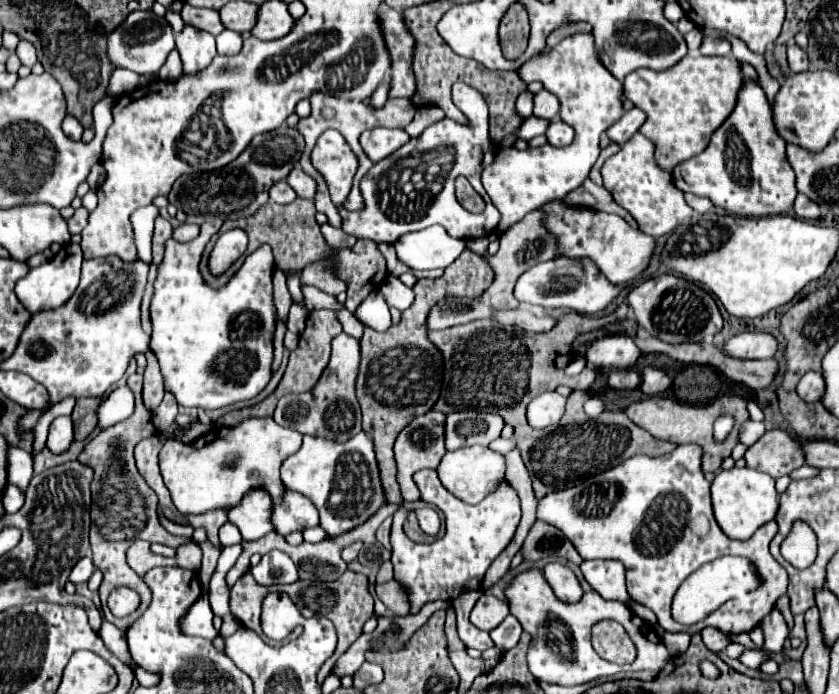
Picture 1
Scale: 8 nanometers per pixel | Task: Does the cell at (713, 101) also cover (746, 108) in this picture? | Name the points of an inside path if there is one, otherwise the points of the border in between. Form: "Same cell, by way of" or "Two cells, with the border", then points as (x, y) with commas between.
Two cells, with the border (700, 154), (708, 147), (712, 134), (720, 129), (721, 125), (734, 111), (739, 91), (743, 88), (743, 83), (746, 83), (748, 79)

